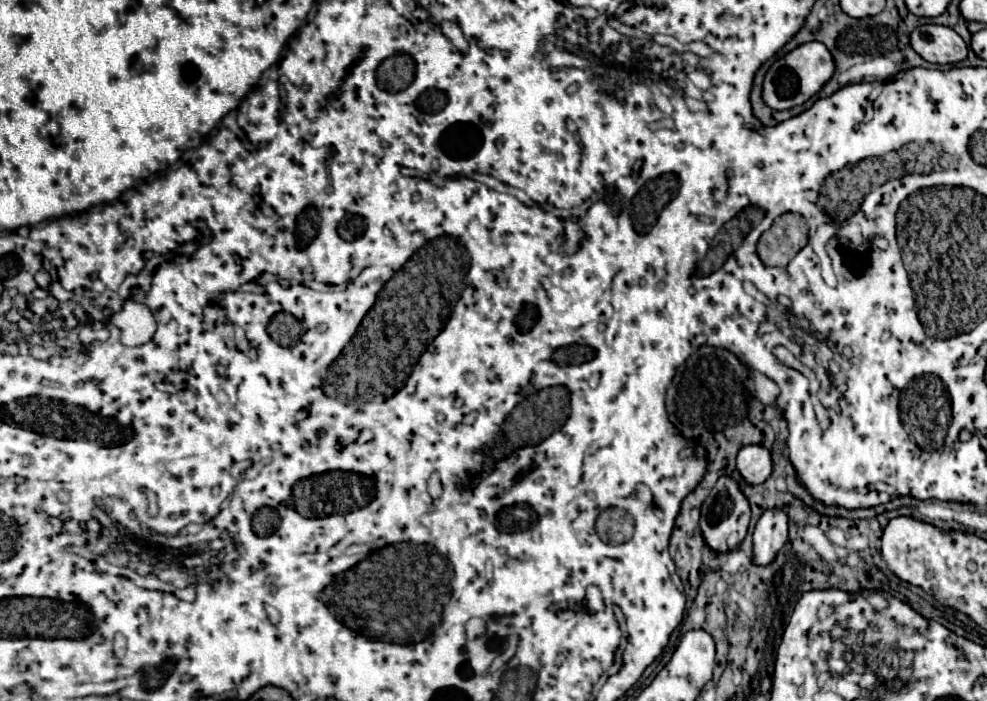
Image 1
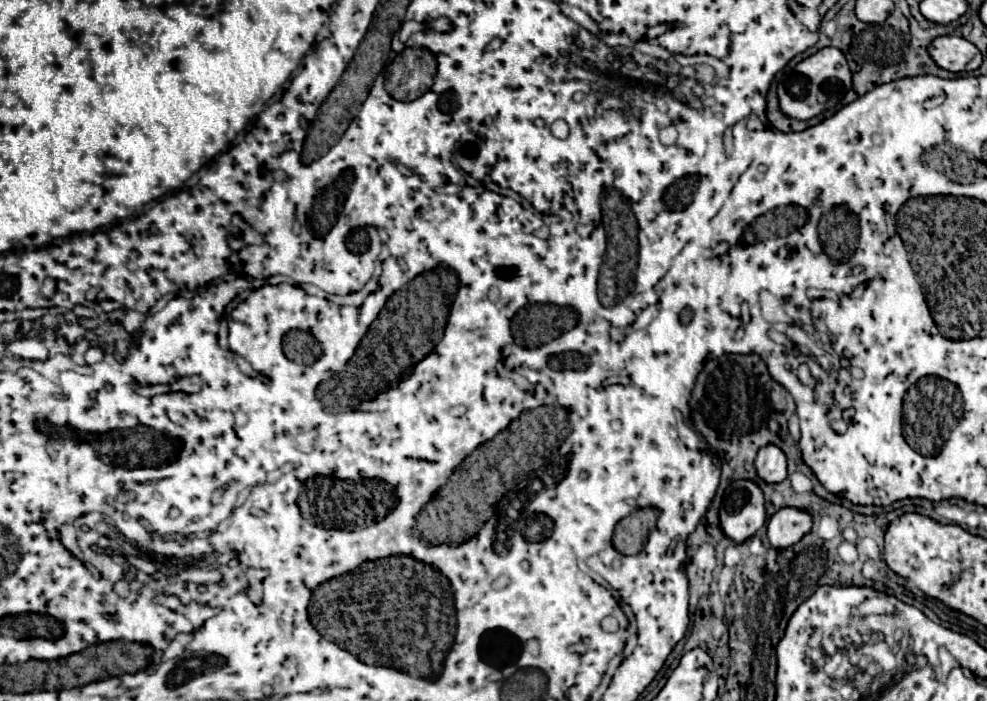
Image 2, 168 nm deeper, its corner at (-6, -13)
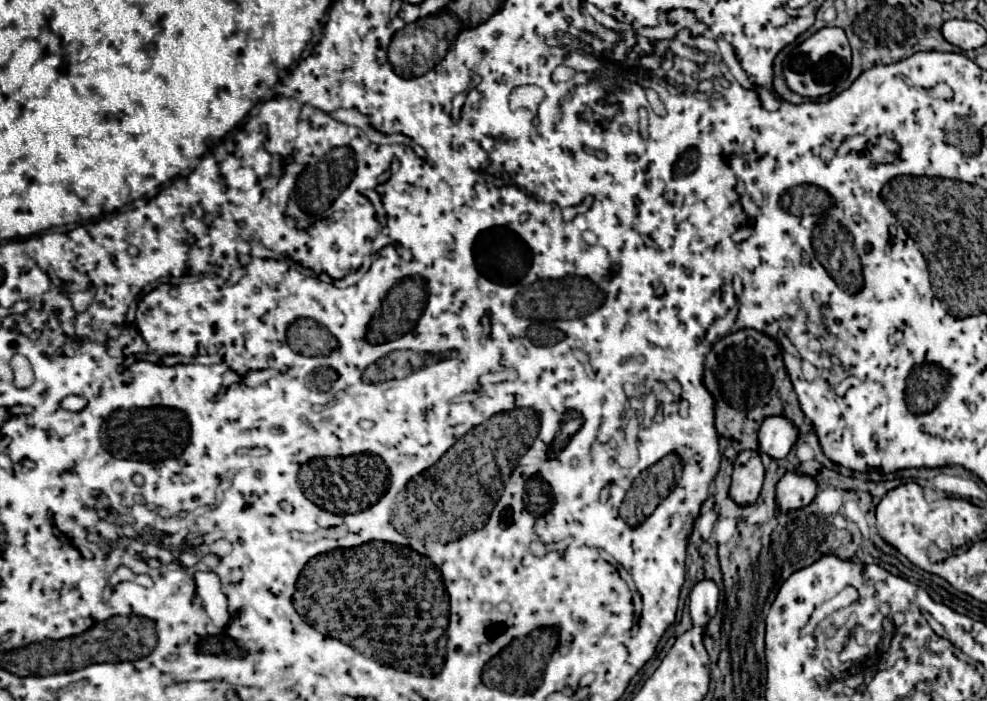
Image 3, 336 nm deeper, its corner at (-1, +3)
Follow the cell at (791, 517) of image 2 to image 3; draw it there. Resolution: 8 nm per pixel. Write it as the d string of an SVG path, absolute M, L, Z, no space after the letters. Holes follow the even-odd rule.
M787 472L777 484L779 508L803 508L817 494L817 480L809 474Z

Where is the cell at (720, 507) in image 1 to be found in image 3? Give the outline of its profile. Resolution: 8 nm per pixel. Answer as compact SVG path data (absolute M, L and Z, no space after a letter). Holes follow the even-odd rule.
M757 450L739 452L733 468L731 498L737 504L753 504L763 486L763 474L765 468Z

